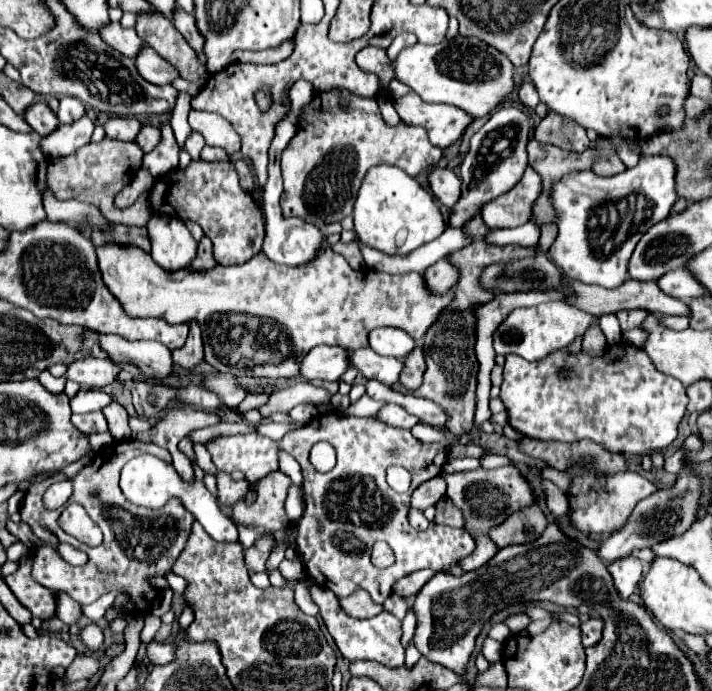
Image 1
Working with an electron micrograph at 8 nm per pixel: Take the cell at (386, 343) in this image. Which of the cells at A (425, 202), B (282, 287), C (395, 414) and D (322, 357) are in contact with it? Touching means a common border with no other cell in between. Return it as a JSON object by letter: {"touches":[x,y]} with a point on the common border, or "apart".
{"A":"apart","B":{"touches":[392,327]},"C":"apart","D":"apart"}

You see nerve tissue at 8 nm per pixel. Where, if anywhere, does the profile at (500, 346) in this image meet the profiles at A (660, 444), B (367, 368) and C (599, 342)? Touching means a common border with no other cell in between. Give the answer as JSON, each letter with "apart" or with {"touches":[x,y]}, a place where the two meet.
{"A":{"touches":[534,360]},"B":"apart","C":{"touches":[588,327]}}

